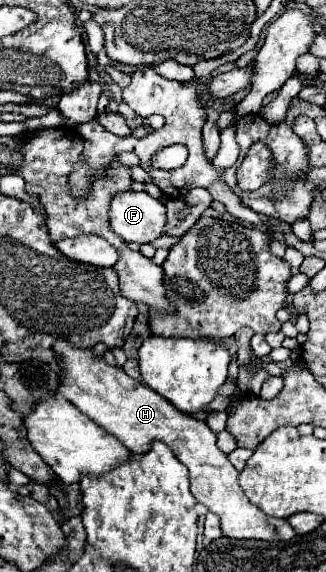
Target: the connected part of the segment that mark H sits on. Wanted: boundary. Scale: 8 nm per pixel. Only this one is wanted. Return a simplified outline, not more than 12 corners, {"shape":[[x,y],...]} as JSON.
{"shape":[[65,340],[59,394],[131,454],[165,442],[235,540],[291,540],[203,420]]}

